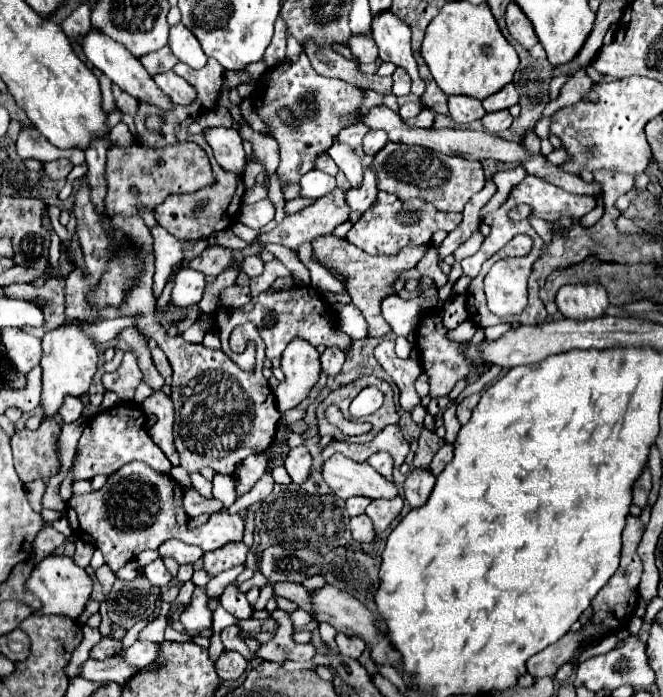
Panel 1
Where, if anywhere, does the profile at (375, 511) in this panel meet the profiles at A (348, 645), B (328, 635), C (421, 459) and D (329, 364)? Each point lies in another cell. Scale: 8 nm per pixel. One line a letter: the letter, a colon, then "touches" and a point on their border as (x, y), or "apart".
A: apart
B: apart
C: apart
D: apart

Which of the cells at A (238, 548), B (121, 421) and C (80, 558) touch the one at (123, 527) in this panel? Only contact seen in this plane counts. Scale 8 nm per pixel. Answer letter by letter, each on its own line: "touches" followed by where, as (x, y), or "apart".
A: touches (222, 546)
B: touches (141, 461)
C: touches (87, 542)

